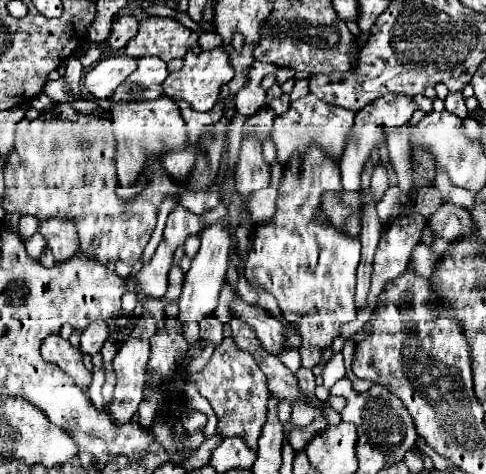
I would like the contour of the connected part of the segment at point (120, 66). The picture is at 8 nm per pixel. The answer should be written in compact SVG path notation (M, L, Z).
M110 55L100 59L90 71L84 75L84 87L98 99L108 99L116 87L136 69L136 59L126 55Z

